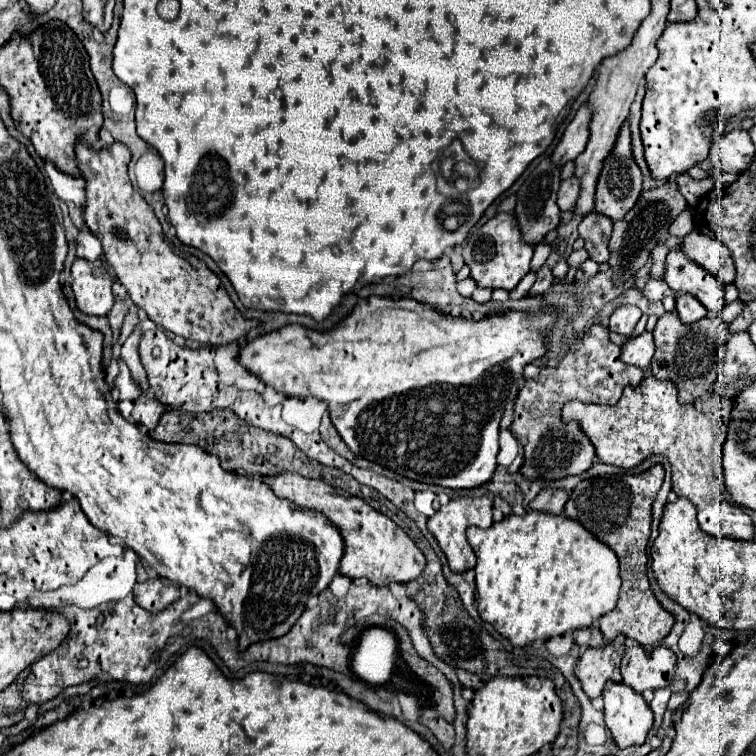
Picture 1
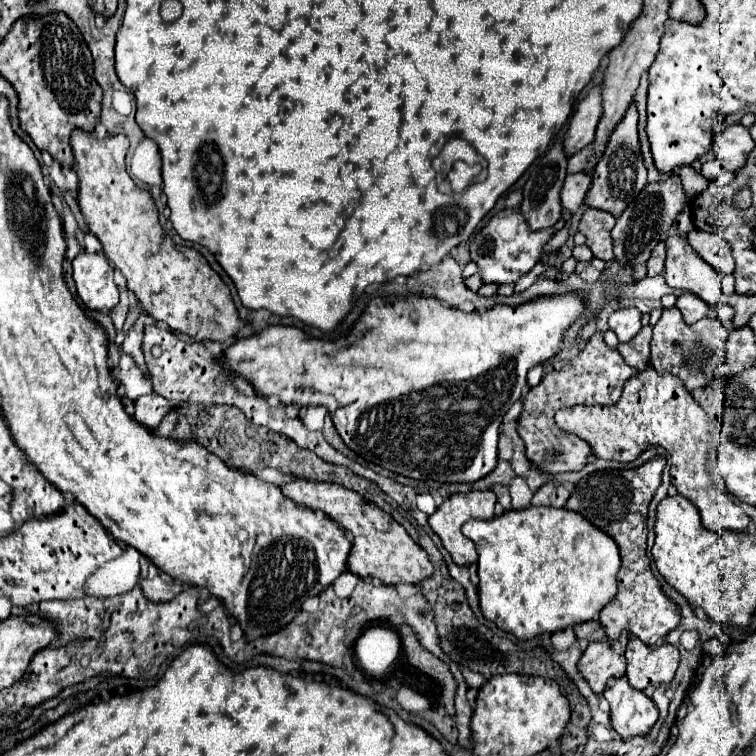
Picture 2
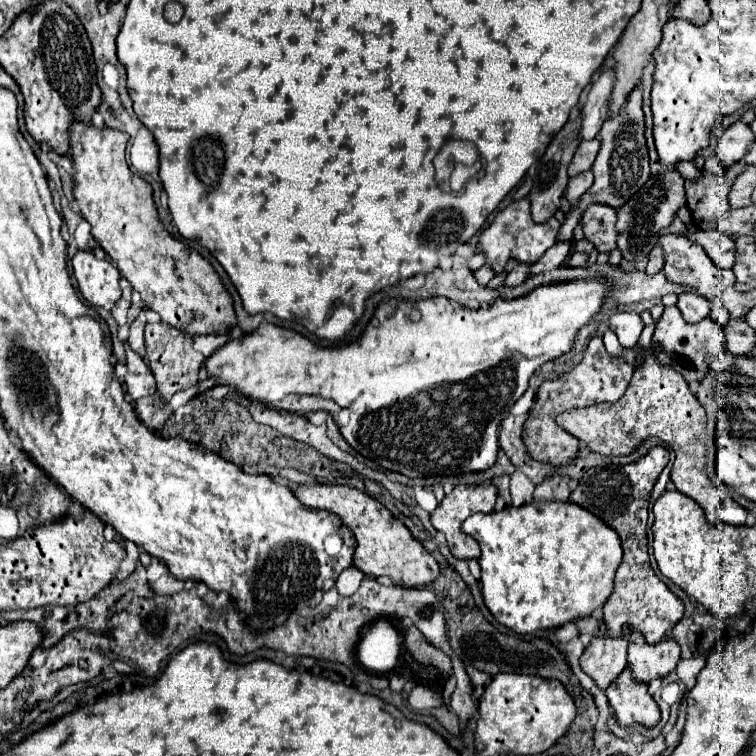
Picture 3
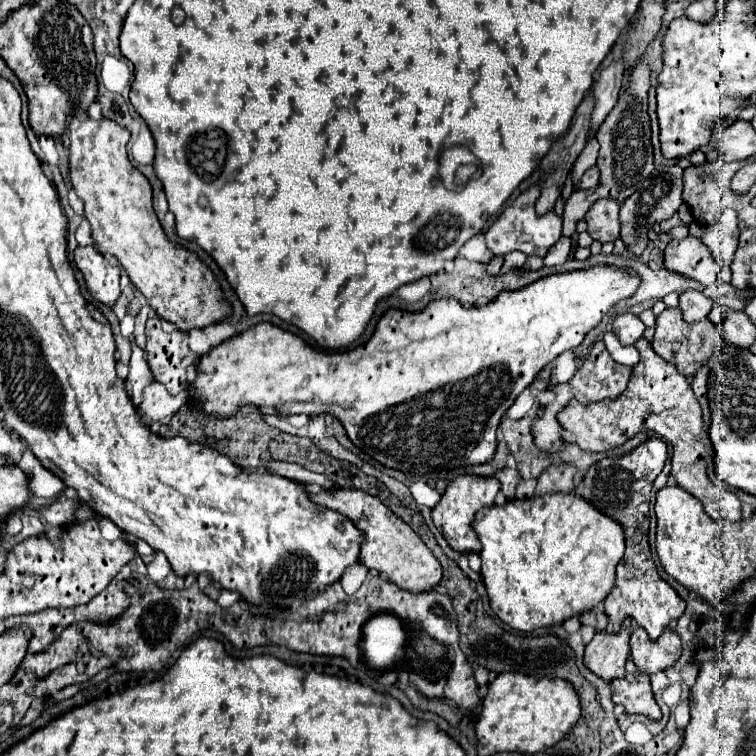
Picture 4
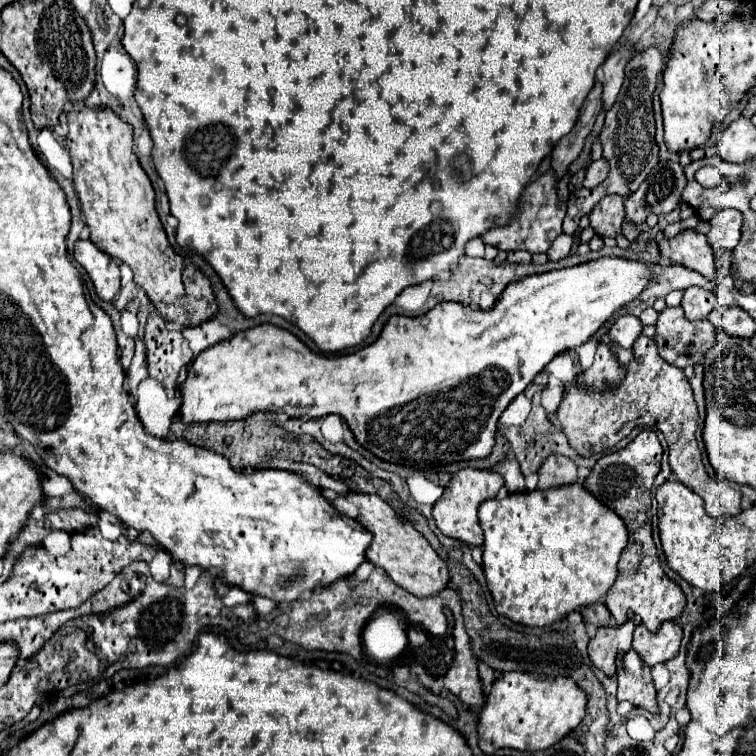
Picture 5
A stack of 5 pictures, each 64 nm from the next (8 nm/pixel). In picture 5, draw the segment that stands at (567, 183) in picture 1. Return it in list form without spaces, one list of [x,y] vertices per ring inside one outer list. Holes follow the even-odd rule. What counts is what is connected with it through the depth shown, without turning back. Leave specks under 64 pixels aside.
[[[600,158],[596,162],[592,162],[586,170],[586,178],[584,178],[584,186],[586,188],[596,188],[604,178],[608,176],[608,160]]]

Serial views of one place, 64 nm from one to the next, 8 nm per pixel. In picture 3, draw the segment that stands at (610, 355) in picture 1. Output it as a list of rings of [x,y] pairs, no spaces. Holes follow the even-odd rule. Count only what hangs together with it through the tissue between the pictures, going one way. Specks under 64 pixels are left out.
[[[594,336],[590,340],[590,344],[586,346],[584,360],[574,370],[570,370],[564,378],[546,380],[540,386],[536,404],[530,410],[530,416],[524,424],[524,440],[530,450],[530,456],[540,462],[550,462],[554,466],[570,462],[576,456],[580,442],[574,436],[566,436],[566,432],[556,424],[556,416],[560,412],[576,408],[576,406],[590,406],[590,404],[598,404],[598,402],[620,400],[620,396],[626,392],[626,388],[630,384],[632,374],[634,374],[634,366],[630,366],[628,362],[624,362],[620,358],[610,356],[604,348],[602,338]]]

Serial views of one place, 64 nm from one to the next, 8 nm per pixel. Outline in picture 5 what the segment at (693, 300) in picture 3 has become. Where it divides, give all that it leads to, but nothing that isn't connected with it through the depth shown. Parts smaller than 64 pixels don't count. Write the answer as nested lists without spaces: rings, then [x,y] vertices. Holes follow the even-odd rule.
[[[690,286],[684,290],[682,308],[688,320],[702,320],[716,308],[716,294],[698,286]]]

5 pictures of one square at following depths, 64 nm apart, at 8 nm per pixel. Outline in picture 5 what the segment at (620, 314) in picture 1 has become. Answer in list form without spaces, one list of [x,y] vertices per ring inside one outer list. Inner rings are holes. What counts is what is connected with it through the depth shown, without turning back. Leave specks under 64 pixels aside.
[[[624,314],[614,320],[614,324],[608,330],[608,336],[620,348],[632,348],[634,340],[640,336],[640,332],[642,332],[642,322],[632,314]]]

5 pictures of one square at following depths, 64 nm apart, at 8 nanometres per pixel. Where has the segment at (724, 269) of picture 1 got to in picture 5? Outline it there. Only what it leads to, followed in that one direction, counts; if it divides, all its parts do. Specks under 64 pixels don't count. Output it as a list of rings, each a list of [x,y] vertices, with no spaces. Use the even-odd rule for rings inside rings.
[[[722,210],[712,220],[712,232],[708,234],[708,242],[716,250],[732,250],[740,242],[740,228],[744,224],[744,216],[740,210]]]

